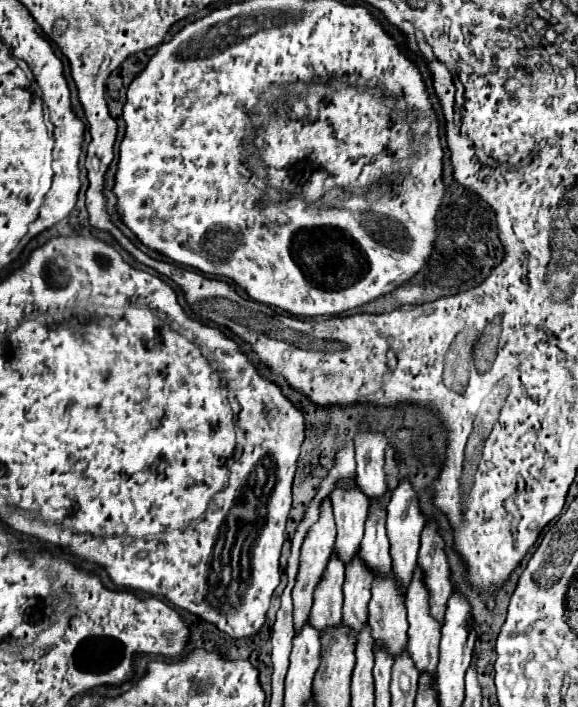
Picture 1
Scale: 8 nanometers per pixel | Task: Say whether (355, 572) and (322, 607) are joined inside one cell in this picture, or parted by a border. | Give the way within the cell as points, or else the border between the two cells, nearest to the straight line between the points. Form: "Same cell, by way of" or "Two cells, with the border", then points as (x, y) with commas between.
Two cells, with the border (342, 623), (342, 607), (344, 604), (343, 584), (346, 565)

